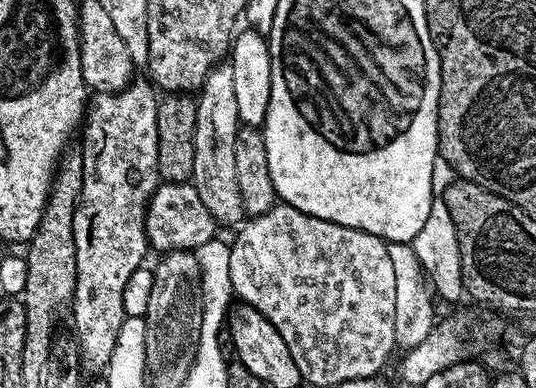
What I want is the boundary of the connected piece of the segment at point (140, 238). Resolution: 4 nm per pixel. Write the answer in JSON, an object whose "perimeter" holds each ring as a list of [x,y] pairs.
{"perimeter":[[[136,78],[128,83],[124,91],[114,93],[99,93],[90,100],[89,106],[85,111],[85,126],[83,131],[83,188],[79,198],[79,208],[73,217],[73,241],[75,242],[75,256],[77,257],[77,277],[75,278],[75,296],[72,297],[69,304],[69,312],[75,318],[74,338],[79,340],[79,354],[81,356],[81,367],[84,372],[99,371],[106,372],[109,365],[109,357],[113,357],[113,345],[117,345],[117,333],[121,333],[123,320],[128,318],[129,311],[129,291],[133,273],[139,267],[144,266],[146,255],[149,255],[149,244],[147,241],[147,206],[151,200],[151,194],[159,188],[160,178],[157,169],[157,109],[159,108],[159,99],[154,86],[146,78]]]}

